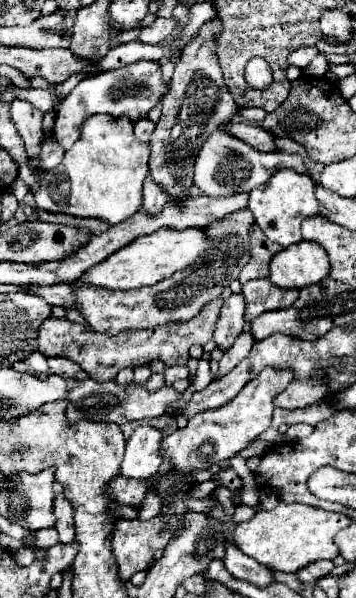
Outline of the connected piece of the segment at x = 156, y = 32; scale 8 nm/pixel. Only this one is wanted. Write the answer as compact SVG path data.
M156 18L148 28L142 28L138 40L144 44L162 44L166 38L170 40L180 32L180 26L174 20L168 20L168 24L160 18Z

